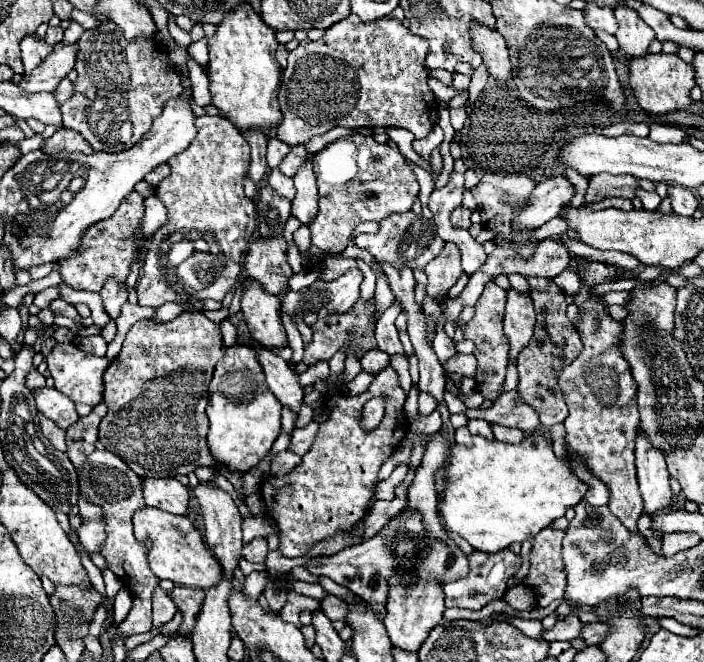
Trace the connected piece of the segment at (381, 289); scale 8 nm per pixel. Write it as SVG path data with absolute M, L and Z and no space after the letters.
M375 260L373 262L375 264L375 274L377 274L377 290L375 290L375 298L377 298L377 306L379 306L379 310L377 310L377 318L395 302L395 294L391 292L391 288L389 288L389 282L387 282L387 276L381 272L381 264Z

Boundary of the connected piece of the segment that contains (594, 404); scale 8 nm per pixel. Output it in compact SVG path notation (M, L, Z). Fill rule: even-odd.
M575 258L581 276L581 290L575 294L575 304L579 308L579 320L575 324L583 350L581 354L559 374L559 386L563 390L565 402L569 406L569 416L565 418L565 432L569 448L601 478L609 488L609 510L621 520L629 532L637 532L637 522L643 514L643 498L635 476L635 428L639 424L637 410L637 386L631 376L631 368L621 354L621 332L623 322L609 316L607 306L599 296L591 296L593 288L603 282L623 278L621 268L591 262L585 258Z

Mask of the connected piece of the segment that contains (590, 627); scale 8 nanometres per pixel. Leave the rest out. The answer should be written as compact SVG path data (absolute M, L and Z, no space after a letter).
M597 622L597 624L585 624L581 630L581 638L591 644L591 646L599 646L603 642L603 638L607 636L609 626L605 622Z

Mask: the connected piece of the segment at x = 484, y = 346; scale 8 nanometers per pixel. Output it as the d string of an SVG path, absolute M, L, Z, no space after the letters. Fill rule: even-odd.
M489 282L475 304L475 316L463 326L463 336L475 342L475 350L473 350L473 356L477 358L475 382L477 382L477 390L485 400L495 400L501 394L505 382L505 372L509 362L509 342L507 336L503 334L503 314L505 314L505 290L499 288L495 282Z

